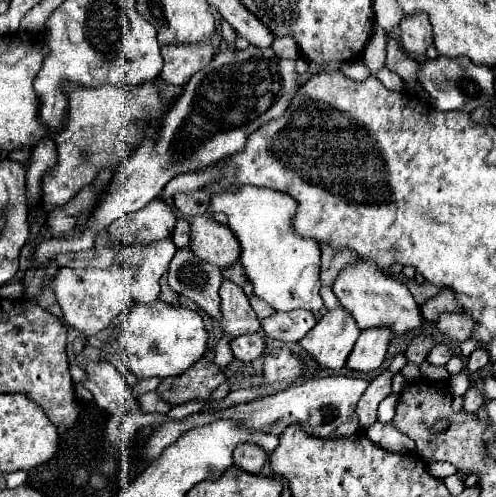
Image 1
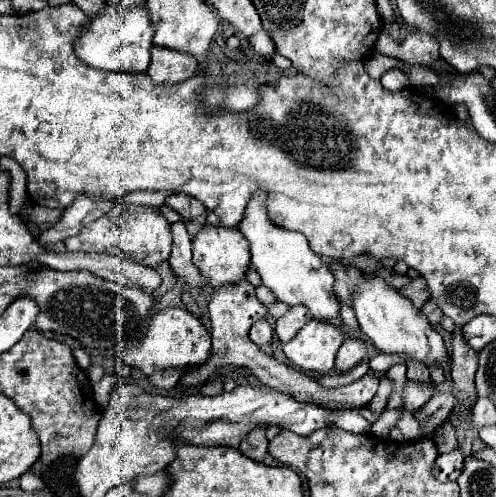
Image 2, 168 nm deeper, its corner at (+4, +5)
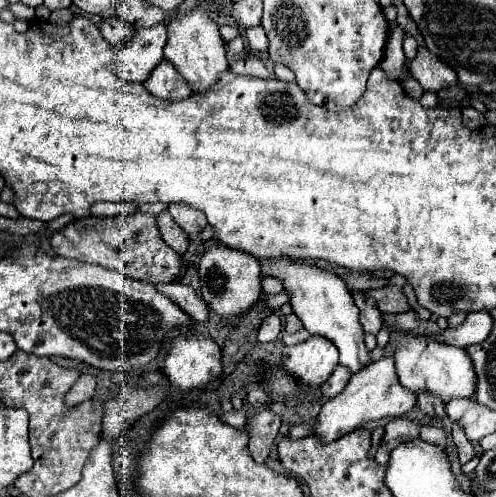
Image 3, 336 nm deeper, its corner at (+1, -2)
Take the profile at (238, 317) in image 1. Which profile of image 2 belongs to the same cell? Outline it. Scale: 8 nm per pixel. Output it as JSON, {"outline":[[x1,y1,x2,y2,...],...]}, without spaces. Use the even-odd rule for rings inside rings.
{"outline":[[240,281,236,285,220,285,220,287,216,287,214,293,212,293,208,311,210,311,210,321,212,321,212,353,210,353,206,364,196,367,196,369,180,379,180,385,178,385,180,389,198,387,198,385,206,383,208,377,211,377,218,367,234,365,234,367,248,369,262,385,266,385,270,389,288,393,288,395,296,397,298,401,312,401,312,403,324,405,326,409,360,409,360,407,366,407,372,401,372,397,376,395,380,379,370,375,370,373,366,373,362,379,358,379,358,381,354,381,354,383,350,383,346,387,326,389,326,387,318,385,314,377,310,377,310,375,306,375,302,371,290,369,284,363,278,363,276,359,262,353,248,339,248,329,256,321,264,319,266,311,264,311,264,305,254,297,254,287,248,281]]}

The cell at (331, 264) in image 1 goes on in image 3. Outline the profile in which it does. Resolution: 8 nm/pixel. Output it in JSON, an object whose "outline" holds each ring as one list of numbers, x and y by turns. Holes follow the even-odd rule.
{"outline":[[353,292,353,300,361,312,361,324,365,328,365,332,371,332,371,334,377,334,383,326,383,320,381,320,381,312,377,310,377,304,375,300,367,298,365,294,361,292]]}

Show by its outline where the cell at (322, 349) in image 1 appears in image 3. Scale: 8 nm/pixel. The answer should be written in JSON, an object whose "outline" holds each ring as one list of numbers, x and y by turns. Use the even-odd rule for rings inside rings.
{"outline":[[311,336,307,342,283,348,283,366,299,382,309,388,321,386,339,364,339,352,331,340]]}

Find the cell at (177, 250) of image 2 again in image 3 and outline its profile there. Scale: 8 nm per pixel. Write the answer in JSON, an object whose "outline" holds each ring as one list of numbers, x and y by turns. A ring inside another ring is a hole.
{"outline":[[165,210,157,216,157,226,161,232,161,238,179,254,185,254,187,246,189,246,189,238,187,234,175,224,175,220,171,218,171,214]]}

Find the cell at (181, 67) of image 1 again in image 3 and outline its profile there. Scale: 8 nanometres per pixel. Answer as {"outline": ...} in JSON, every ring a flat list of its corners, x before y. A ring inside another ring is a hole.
{"outline":[[161,60,155,66,155,70,149,74,149,78,143,82,143,86,153,96,163,98,163,100,171,100,171,102,191,96,191,86,185,84,183,76,179,76,177,68,167,60]]}

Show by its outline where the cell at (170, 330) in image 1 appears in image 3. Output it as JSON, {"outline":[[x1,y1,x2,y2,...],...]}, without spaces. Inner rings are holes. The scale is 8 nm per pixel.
{"outline":[[199,334,175,338,171,352,161,362,161,370,177,388,205,388,221,376,221,350,213,340]]}

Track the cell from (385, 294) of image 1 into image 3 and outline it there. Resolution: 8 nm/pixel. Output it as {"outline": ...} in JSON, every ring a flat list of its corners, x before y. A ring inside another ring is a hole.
{"outline":[[391,328,391,338,395,342,395,348,391,354,395,356,397,374,403,388,415,394,429,392,433,396,439,396,445,404,453,398,471,398,475,394,477,374,473,370,473,362,465,348,431,342,419,336,399,332,397,328]]}

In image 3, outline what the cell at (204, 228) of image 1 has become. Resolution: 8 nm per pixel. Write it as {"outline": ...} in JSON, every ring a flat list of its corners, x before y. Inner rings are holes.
{"outline":[[213,246,207,250,199,262,199,278,201,278,201,296,209,304,209,308,223,316,235,318,247,312,261,296,261,266,259,260,247,252,231,250,227,246]]}

